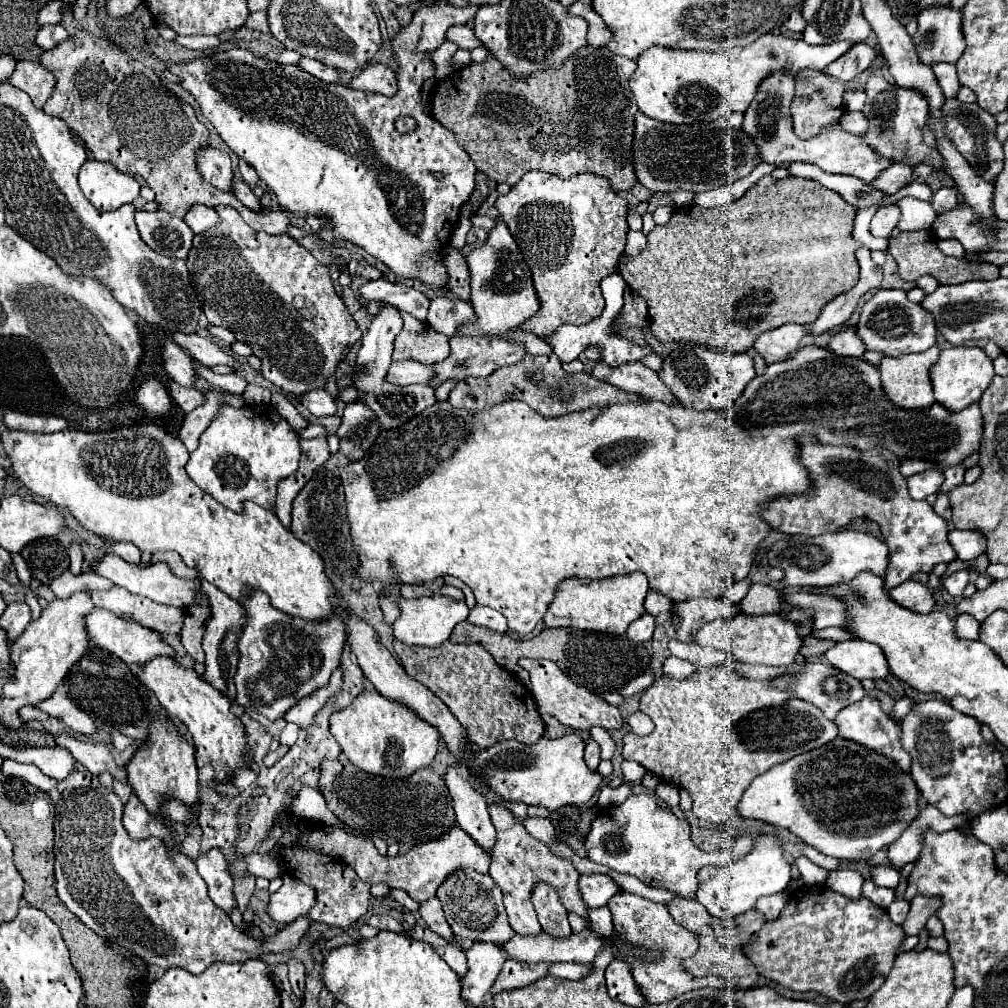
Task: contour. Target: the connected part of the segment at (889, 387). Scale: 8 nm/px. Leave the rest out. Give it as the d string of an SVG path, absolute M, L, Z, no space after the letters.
M935 344L933 348L921 352L921 354L907 354L899 360L881 360L879 372L881 372L881 384L887 392L887 396L901 408L927 408L935 402L929 368L937 362L941 354L941 348Z

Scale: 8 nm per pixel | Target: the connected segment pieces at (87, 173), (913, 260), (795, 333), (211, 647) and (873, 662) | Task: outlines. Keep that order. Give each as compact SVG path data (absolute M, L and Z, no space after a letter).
M85 160L79 170L79 184L91 204L101 210L117 210L139 196L139 182L133 176L119 172L111 162Z
M901 232L895 238L889 238L889 252L899 264L899 276L903 280L917 280L919 276L931 274L941 284L959 284L969 280L993 280L997 278L997 266L995 264L983 264L983 262L969 262L965 258L951 258L937 250L935 240L927 236L927 232Z
M783 324L781 328L763 332L755 340L753 348L765 358L767 364L775 364L785 360L799 348L799 342L805 336L805 332L807 328L801 324Z
M207 580L201 582L201 588L207 594L207 600L209 600L209 606L211 606L211 620L207 624L205 638L203 638L207 682L213 688L217 688L219 692L223 692L233 702L235 700L233 678L237 674L237 662L239 662L239 648L237 648L239 638L237 636L241 636L241 630L245 628L245 608L241 604L237 604L235 600L229 600L229 596L225 596L225 592L215 588Z
M851 640L851 642L837 642L831 650L825 652L827 662L857 678L885 678L889 674L887 668L887 660L883 656L883 650L873 644L873 642L865 642L865 640Z

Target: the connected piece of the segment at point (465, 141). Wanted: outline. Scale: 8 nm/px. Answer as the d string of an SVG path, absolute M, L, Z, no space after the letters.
M589 46L579 48L559 68L539 70L529 78L513 78L503 64L489 54L485 62L471 62L455 70L453 76L437 82L431 108L435 120L455 134L455 142L469 154L477 170L495 182L515 186L521 176L531 170L545 170L561 178L591 172L607 176L615 192L629 192L639 184L633 168L633 134L639 108L629 88L629 76L635 68L635 60L617 56L607 48Z

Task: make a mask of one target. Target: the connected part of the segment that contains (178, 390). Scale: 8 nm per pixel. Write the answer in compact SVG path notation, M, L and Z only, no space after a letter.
M169 382L171 398L183 408L183 412L191 412L201 404L201 392L197 388L183 388L177 382Z

